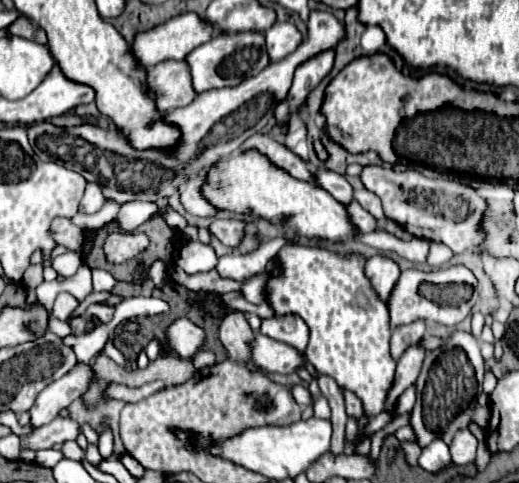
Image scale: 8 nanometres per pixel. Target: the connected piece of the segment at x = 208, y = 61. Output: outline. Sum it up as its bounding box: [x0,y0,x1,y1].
[186,31,270,93]

